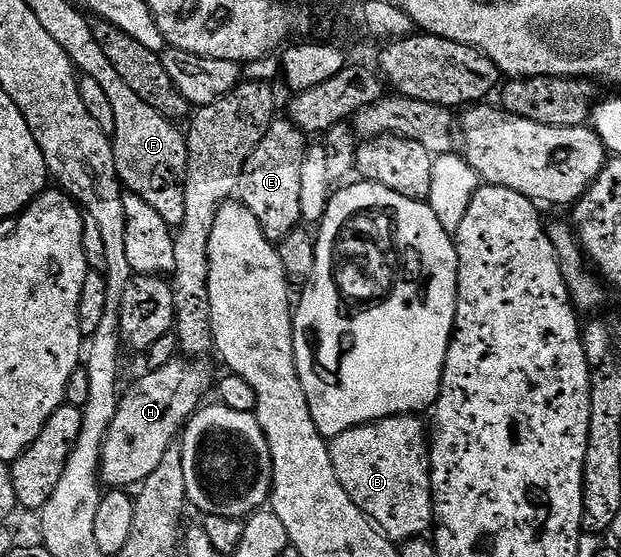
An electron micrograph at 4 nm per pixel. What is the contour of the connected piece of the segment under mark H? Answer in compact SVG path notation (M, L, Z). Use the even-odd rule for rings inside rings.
M176 359L165 363L165 367L144 372L140 381L128 389L126 386L103 444L99 476L104 486L138 487L157 471L165 451L176 444L175 436L199 412L205 401L203 396L210 389L212 392L211 373L203 364L199 359Z

